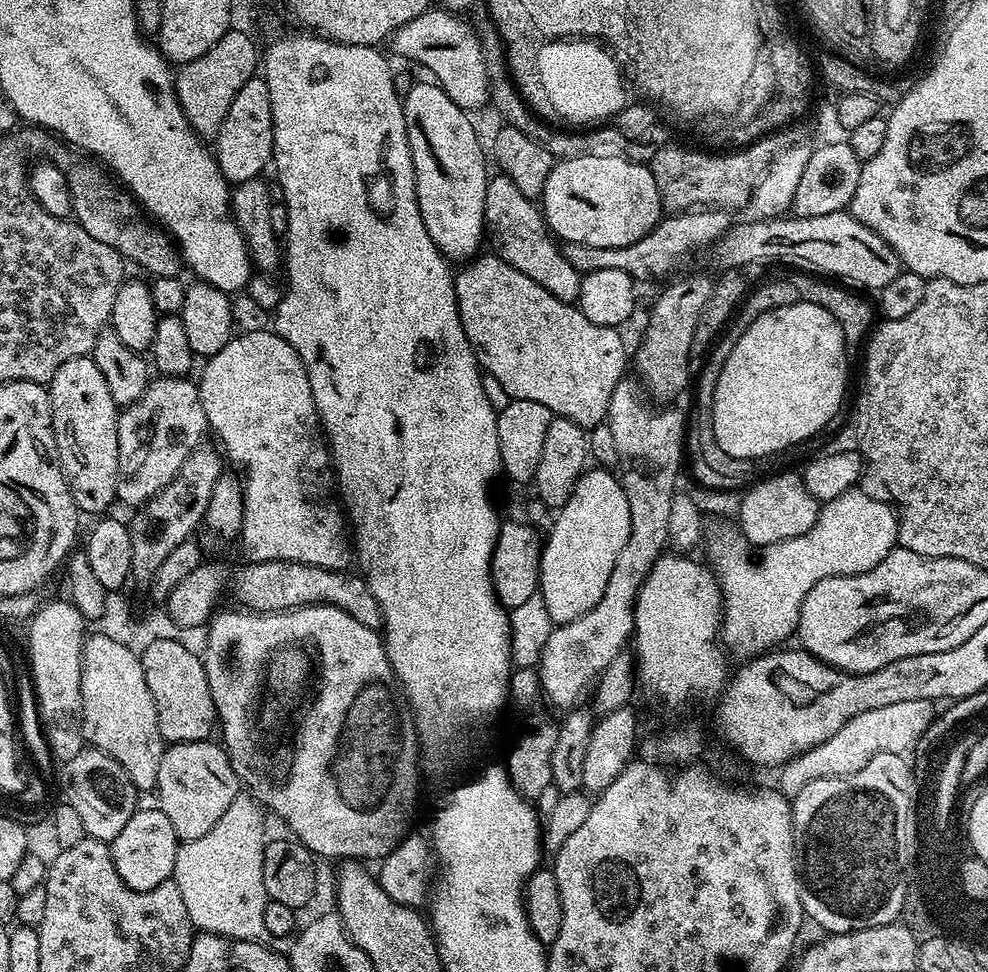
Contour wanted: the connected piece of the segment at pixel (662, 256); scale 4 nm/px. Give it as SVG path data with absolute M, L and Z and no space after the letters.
M701 206L695 210L668 214L655 228L650 229L638 242L630 246L586 246L585 244L563 245L562 251L566 262L574 266L581 274L594 270L622 270L630 274L637 282L660 280L663 276L671 277L676 267L691 254L695 248L715 245L716 241L730 227L729 213L723 208Z

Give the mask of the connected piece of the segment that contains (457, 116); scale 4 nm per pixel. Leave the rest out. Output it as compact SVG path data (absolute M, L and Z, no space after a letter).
M416 84L402 96L404 117L406 118L406 138L410 142L410 154L416 175L416 197L422 222L426 222L426 234L438 246L438 250L449 262L467 262L481 251L480 239L485 239L484 207L486 206L486 186L490 179L489 161L486 148L480 145L480 136L472 125L467 111L457 106L439 84Z

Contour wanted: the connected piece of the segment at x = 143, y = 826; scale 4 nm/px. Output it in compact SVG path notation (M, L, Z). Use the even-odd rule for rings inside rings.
M140 806L130 818L130 822L122 826L122 834L118 834L118 838L111 841L110 847L114 866L122 882L126 882L126 886L134 890L145 892L154 890L154 886L164 884L170 879L180 845L181 841L177 840L174 834L174 826L170 826L170 818L166 818L166 814L162 814L158 806Z

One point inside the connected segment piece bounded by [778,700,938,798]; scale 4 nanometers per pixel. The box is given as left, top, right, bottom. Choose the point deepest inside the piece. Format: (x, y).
(895, 729)

